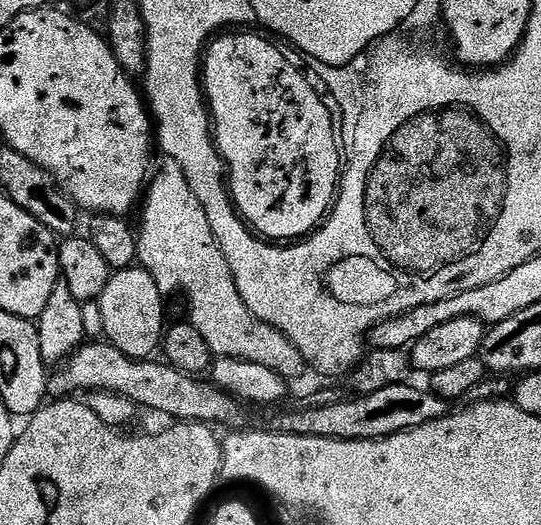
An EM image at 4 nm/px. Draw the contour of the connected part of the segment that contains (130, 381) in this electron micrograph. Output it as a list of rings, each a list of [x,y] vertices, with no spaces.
[[[93,340],[83,344],[74,354],[56,363],[54,370],[57,371],[49,374],[47,391],[48,397],[53,400],[68,399],[76,395],[73,394],[76,390],[106,390],[123,396],[134,407],[146,406],[147,409],[154,410],[157,414],[166,414],[173,418],[169,420],[177,422],[203,422],[217,428],[245,428],[250,425],[249,414],[245,411],[248,409],[227,392],[213,385],[212,381],[184,374],[161,360],[129,358],[105,340]]]

